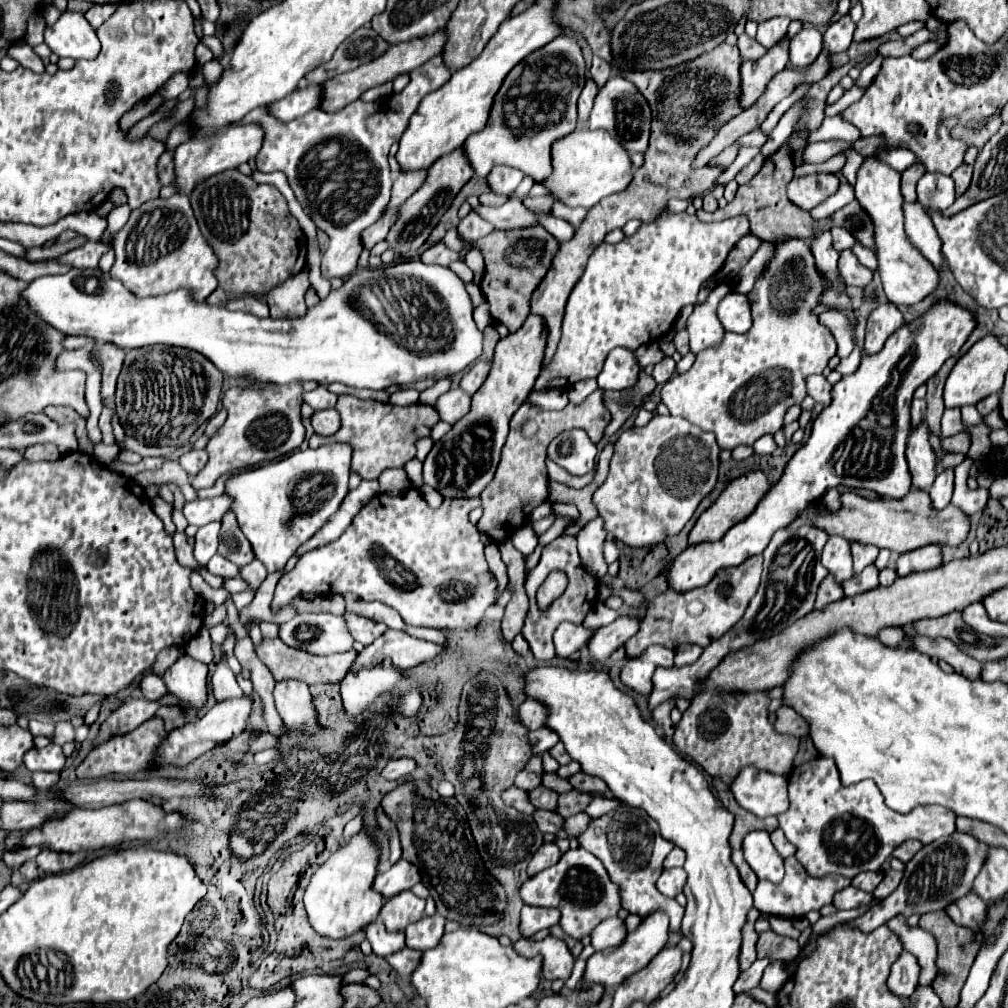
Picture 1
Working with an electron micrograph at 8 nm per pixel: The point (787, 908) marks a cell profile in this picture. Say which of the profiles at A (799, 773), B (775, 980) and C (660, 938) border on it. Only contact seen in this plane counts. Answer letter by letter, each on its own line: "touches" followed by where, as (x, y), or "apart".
A: touches (818, 876)
B: apart
C: apart

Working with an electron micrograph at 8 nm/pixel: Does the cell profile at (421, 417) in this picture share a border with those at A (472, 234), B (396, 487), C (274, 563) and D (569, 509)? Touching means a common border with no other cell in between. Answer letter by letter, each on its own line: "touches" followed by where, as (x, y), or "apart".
A: apart
B: touches (389, 468)
C: touches (338, 442)
D: apart

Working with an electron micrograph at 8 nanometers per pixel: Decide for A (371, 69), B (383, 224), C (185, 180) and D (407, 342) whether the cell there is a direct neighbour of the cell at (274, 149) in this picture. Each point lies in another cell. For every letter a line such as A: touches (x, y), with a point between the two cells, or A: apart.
A: touches (339, 109)
B: touches (369, 226)
C: touches (262, 128)
D: touches (352, 274)

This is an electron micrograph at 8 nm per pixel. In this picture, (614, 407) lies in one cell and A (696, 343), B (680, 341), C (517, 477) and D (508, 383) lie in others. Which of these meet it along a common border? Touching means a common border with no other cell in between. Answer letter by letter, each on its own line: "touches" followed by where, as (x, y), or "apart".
A: apart
B: apart
C: touches (608, 411)
D: apart

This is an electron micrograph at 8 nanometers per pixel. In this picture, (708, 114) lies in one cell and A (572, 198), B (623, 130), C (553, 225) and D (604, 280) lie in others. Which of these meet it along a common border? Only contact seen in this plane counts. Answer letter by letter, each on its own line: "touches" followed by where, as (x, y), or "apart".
A: touches (615, 193)
B: touches (647, 103)
C: touches (570, 239)
D: touches (567, 300)

